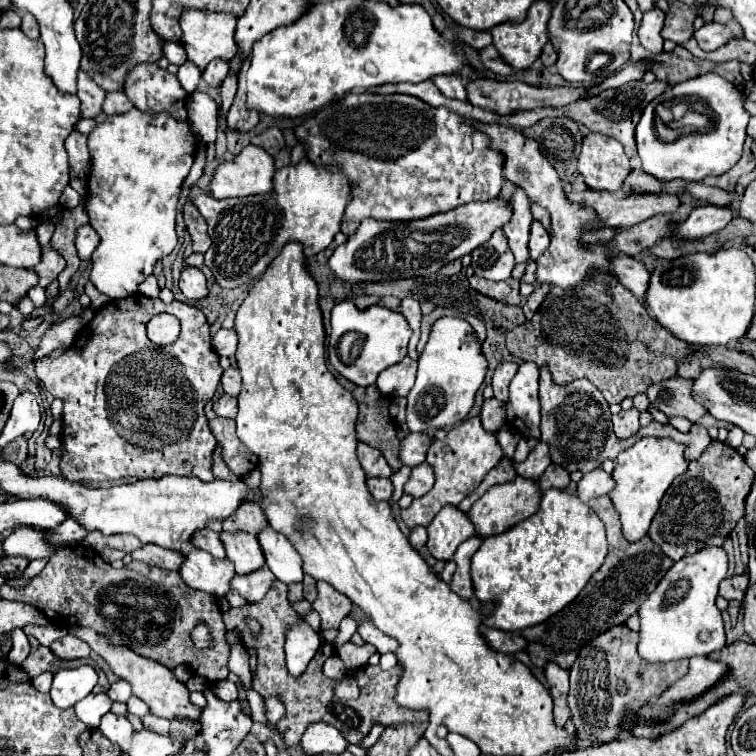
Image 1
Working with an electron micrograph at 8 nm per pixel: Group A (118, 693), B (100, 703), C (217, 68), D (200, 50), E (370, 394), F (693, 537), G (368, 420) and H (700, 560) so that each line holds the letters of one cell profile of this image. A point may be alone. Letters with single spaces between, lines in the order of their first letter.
A
B
C
D
E G
F
H

